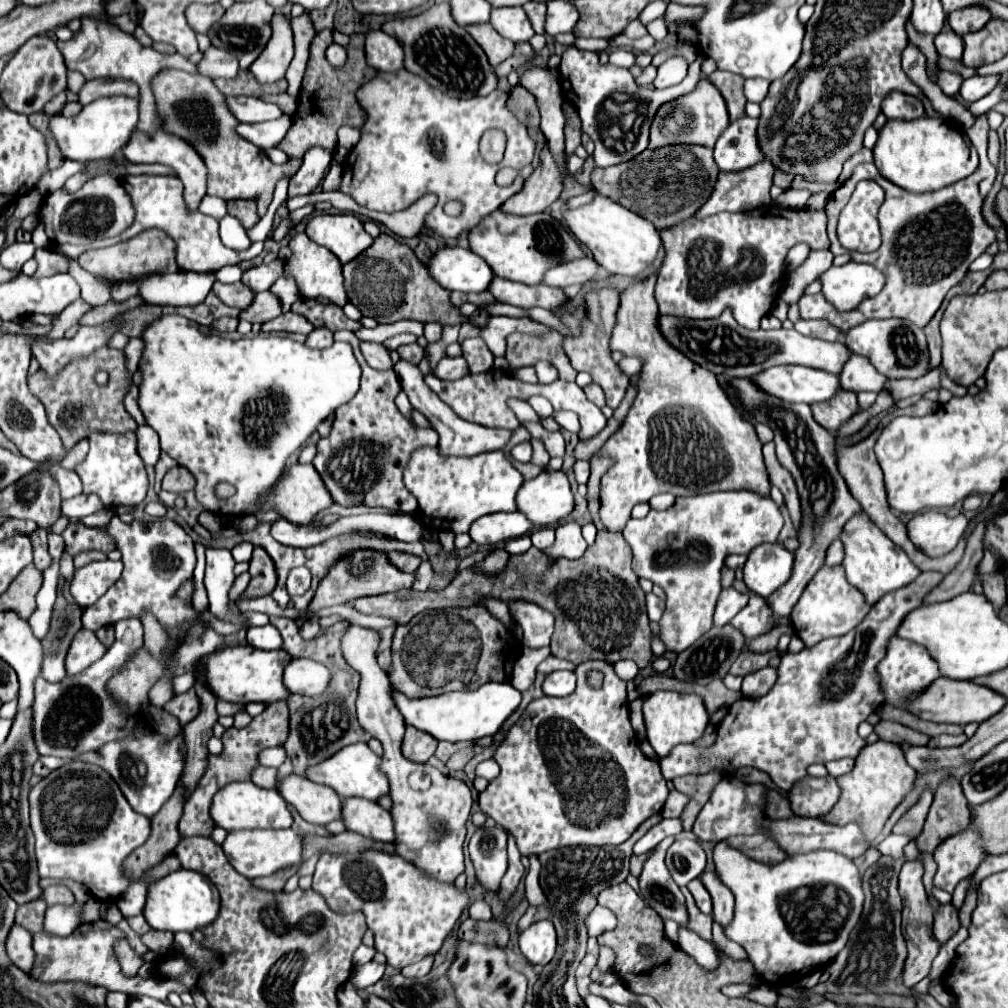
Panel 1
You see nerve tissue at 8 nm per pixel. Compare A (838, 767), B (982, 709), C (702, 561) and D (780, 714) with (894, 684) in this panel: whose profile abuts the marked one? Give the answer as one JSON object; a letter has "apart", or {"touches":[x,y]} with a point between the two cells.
{"A":"apart","B":{"touches":[921,691]},"C":"apart","D":{"touches":[877,669]}}

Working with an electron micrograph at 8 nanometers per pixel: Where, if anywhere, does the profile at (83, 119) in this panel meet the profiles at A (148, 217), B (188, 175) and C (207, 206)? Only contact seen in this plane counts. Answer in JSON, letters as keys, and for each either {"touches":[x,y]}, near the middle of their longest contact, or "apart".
{"A":"apart","B":{"touches":[127,141]},"C":"apart"}

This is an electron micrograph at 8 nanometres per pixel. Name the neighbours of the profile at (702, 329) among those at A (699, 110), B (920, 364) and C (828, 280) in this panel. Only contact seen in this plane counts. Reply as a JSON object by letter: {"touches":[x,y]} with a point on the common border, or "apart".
{"A":"apart","B":{"touches":[846,346]},"C":"apart"}

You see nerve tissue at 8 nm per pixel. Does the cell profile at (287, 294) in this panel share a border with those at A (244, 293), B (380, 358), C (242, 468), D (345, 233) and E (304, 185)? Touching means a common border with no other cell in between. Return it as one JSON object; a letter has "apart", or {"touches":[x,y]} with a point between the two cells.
{"A":"apart","B":"apart","C":"apart","D":"apart","E":"apart"}

